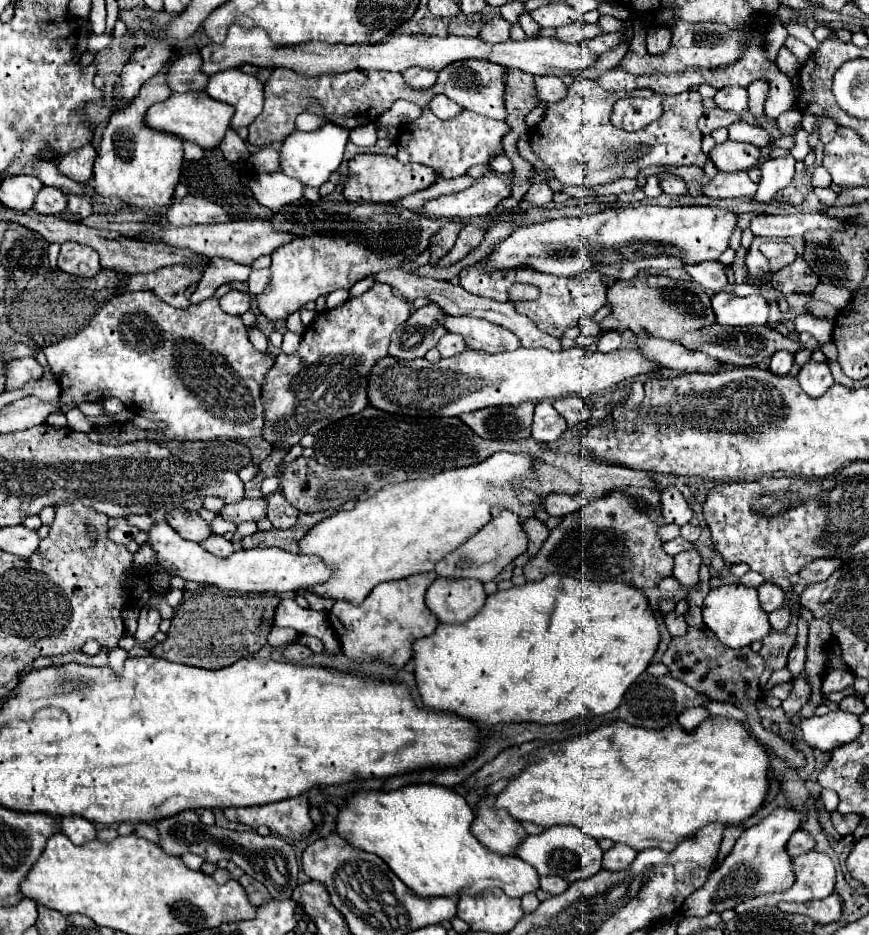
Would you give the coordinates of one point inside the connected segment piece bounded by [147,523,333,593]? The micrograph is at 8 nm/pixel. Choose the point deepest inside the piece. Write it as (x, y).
(272, 570)

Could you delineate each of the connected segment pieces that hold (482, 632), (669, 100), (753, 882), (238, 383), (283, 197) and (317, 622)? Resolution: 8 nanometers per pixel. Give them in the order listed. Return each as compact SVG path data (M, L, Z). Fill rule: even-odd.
M547 575L541 581L527 581L525 585L515 585L505 591L497 591L487 597L487 603L483 611L479 611L473 619L459 623L459 625L447 625L441 623L437 631L431 637L423 637L415 641L415 677L417 687L421 693L421 701L425 707L433 711L451 711L461 717L481 721L485 727L493 727L497 723L561 723L575 717L593 717L593 715L605 715L611 713L623 699L625 691L635 683L635 679L649 667L651 659L657 653L661 635L659 635L659 623L655 619L655 613L649 605L647 595L643 589L635 589L631 585L623 585L617 581L581 581L571 579L563 575Z
M577 79L571 85L569 95L559 101L547 105L543 121L531 129L531 145L533 151L543 159L543 163L551 169L551 175L559 179L563 185L585 185L585 187L597 187L611 183L621 177L637 177L637 173L649 165L697 165L703 167L705 155L701 151L701 131L697 129L697 121L703 115L703 105L701 105L701 95L691 89L685 93L677 95L667 95L663 97L663 115L649 123L645 129L627 133L623 129L617 129L609 123L609 115L613 109L613 103L619 97L641 97L643 91L635 93L609 93L603 91L595 81L591 79Z
M777 807L759 823L745 829L725 861L709 875L707 883L691 897L687 897L687 901L683 903L683 913L693 917L705 917L711 911L723 913L725 909L733 909L741 901L755 899L759 895L787 891L795 883L793 859L787 853L787 841L799 827L801 815L795 809Z
M151 291L125 293L113 297L81 333L47 345L43 351L61 385L63 413L81 403L101 403L109 397L117 397L129 411L165 423L165 427L155 433L169 441L211 441L221 437L245 439L261 435L261 383L265 373L273 367L275 357L255 351L243 321L223 313L219 299L215 297L183 311L159 301Z
M281 171L261 173L249 183L249 187L255 199L273 211L279 211L283 209L283 205L291 205L303 199L303 183L295 181L293 177L287 177Z
M283 599L275 611L275 625L297 629L297 633L313 635L325 643L325 653L339 653L341 645L335 637L335 631L329 625L325 613L313 609L301 609L293 599Z

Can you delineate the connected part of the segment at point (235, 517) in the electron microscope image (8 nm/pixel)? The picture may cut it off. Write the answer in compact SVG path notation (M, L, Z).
M259 497L259 499L241 499L239 503L225 505L219 513L225 521L231 521L235 525L239 525L243 521L259 521L259 519L265 519L267 503L265 503L263 497Z

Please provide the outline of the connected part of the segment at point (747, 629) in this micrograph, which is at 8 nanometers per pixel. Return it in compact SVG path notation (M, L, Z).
M721 585L711 589L703 603L703 621L717 635L717 639L731 649L747 647L771 633L769 617L757 599L757 589L745 585Z

